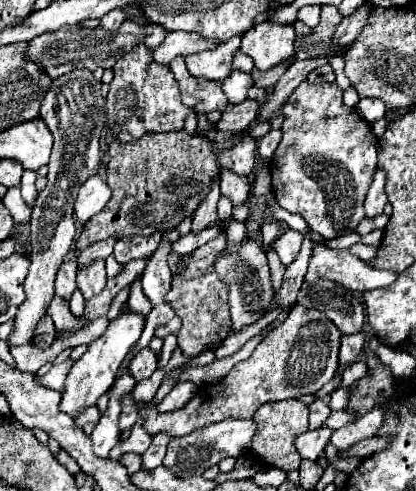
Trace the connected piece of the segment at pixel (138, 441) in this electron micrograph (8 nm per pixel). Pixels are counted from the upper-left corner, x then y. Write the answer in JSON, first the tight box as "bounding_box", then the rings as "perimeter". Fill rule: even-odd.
{"bounding_box":[109,409,152,460],"perimeter":[[[143,409],[139,413],[139,417],[135,425],[131,429],[131,434],[123,442],[117,443],[109,453],[109,458],[119,460],[120,456],[125,453],[143,454],[151,444],[152,437],[143,429],[143,419],[147,415],[147,409]]]}

